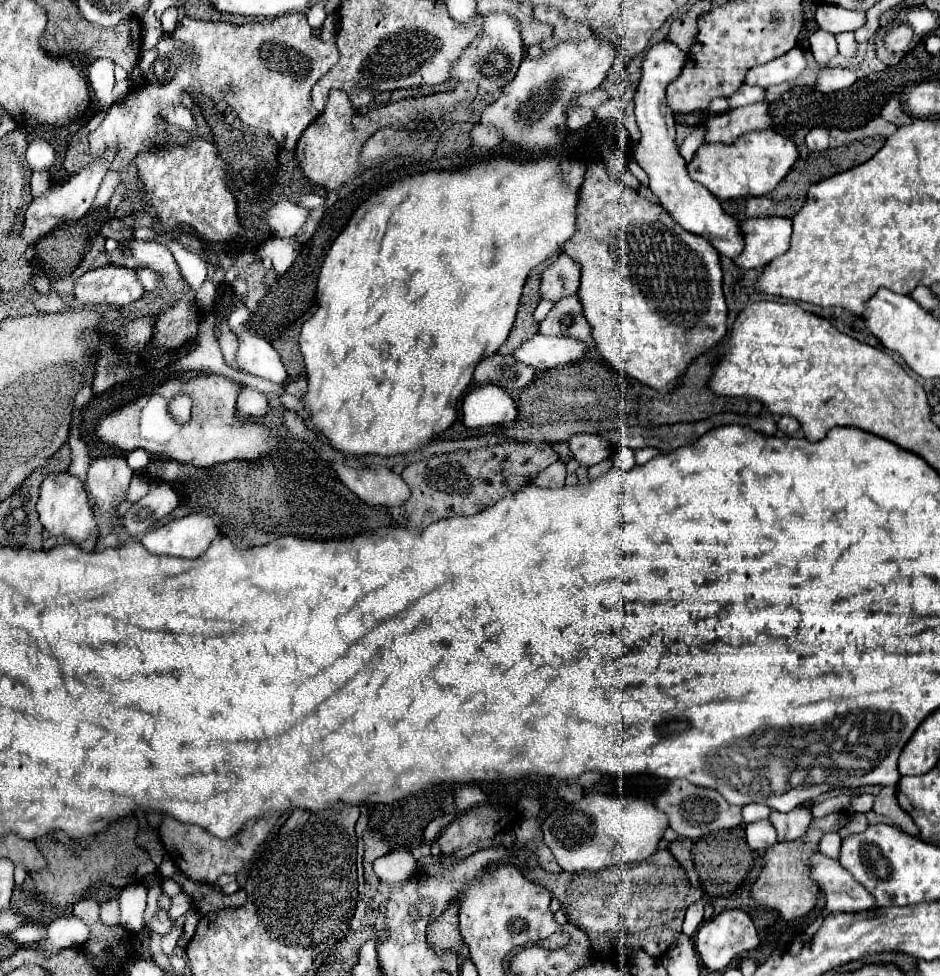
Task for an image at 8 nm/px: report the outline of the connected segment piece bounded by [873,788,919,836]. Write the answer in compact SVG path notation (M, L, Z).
M881 788L881 792L875 796L873 812L891 818L893 824L897 824L907 834L913 834L913 836L919 834L911 816L907 816L907 812L903 812L903 808L899 808L899 802L895 800L895 788Z

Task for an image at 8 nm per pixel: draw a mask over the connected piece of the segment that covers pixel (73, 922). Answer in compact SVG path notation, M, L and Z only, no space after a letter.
M63 916L47 926L47 934L37 942L37 952L53 956L61 948L79 948L89 938L89 928L75 916Z

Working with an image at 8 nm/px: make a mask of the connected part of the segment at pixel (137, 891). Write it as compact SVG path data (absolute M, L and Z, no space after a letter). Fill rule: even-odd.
M131 884L123 888L121 898L121 920L123 928L139 932L143 928L143 912L147 906L147 888L143 884Z

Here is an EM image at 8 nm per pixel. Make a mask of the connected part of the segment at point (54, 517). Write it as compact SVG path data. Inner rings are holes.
M67 472L61 474L49 474L41 484L41 494L37 502L39 520L45 526L45 530L51 536L67 536L69 540L81 544L89 536L99 532L99 526L95 522L95 514L87 502L87 492L83 488L83 482L77 476L71 476Z

